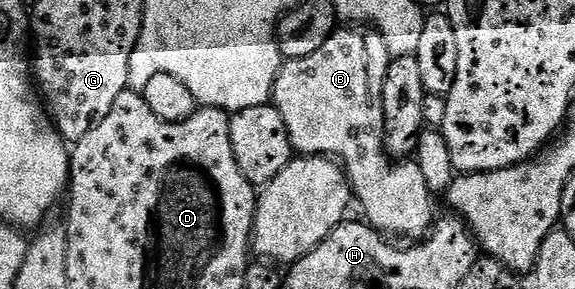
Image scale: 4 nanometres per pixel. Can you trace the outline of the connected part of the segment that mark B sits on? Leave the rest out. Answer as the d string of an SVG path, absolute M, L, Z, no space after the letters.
M339 26L312 57L283 62L274 82L272 106L284 117L299 156L324 155L342 164L353 198L362 202L365 222L383 236L421 241L436 222L435 196L424 182L420 165L391 159L382 140L384 77L391 58L384 37L373 26Z

